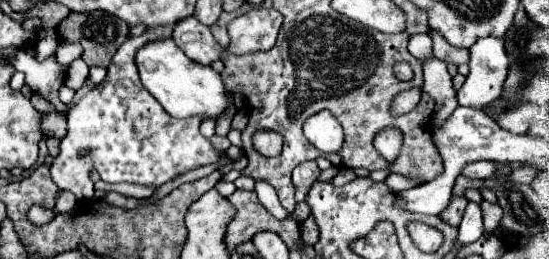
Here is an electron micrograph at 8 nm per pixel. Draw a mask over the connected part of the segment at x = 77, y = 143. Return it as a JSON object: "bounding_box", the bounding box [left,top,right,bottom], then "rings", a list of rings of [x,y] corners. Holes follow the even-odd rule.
{"bounding_box":[51,24,225,200],"rings":[[[175,24],[155,26],[145,30],[139,38],[129,38],[113,56],[107,68],[107,78],[67,112],[69,132],[61,140],[61,154],[51,166],[51,180],[59,190],[67,190],[75,194],[77,200],[85,200],[89,170],[97,170],[101,180],[109,184],[129,182],[161,186],[179,174],[205,164],[215,164],[225,158],[219,158],[211,142],[201,136],[199,118],[173,120],[139,80],[139,72],[135,68],[135,50],[147,42],[171,38],[173,28]],[[83,148],[89,150],[87,156],[79,156],[79,150]]]}

